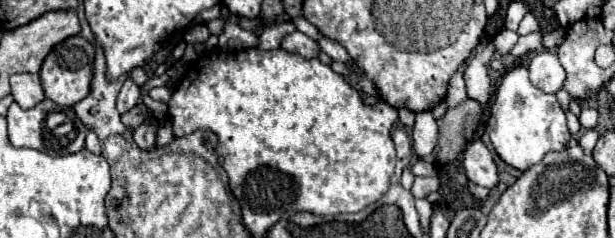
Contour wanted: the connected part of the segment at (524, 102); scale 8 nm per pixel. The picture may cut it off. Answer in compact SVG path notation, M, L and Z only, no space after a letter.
M515 67L501 77L499 95L491 107L489 135L497 155L511 167L527 171L531 165L539 163L551 151L563 151L568 146L571 134L565 113L561 111L555 95L547 95L531 85L527 69Z

